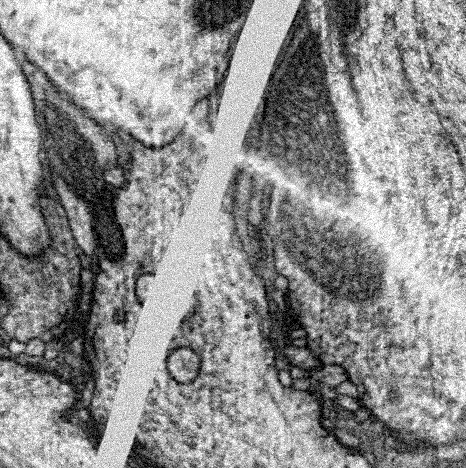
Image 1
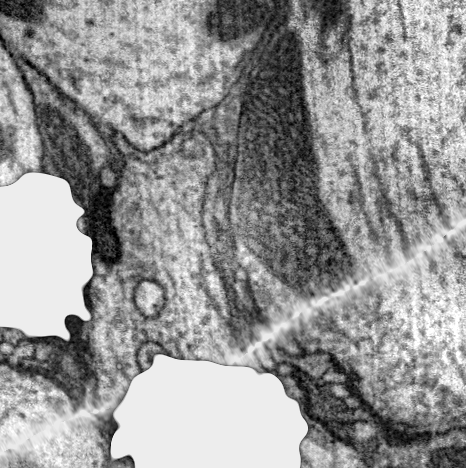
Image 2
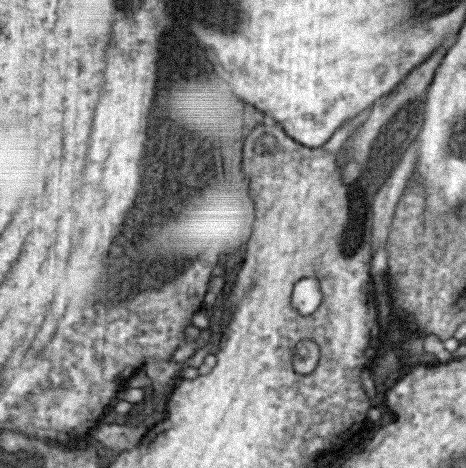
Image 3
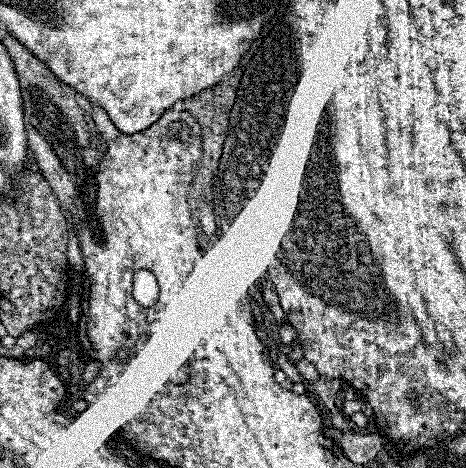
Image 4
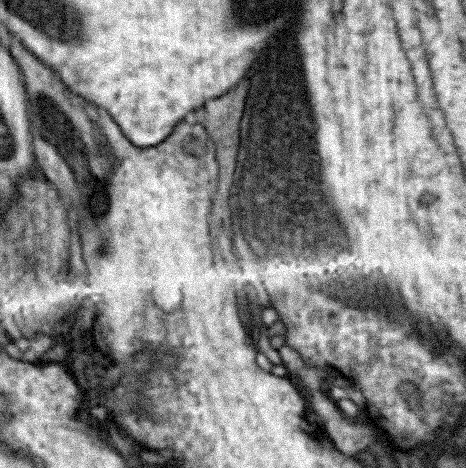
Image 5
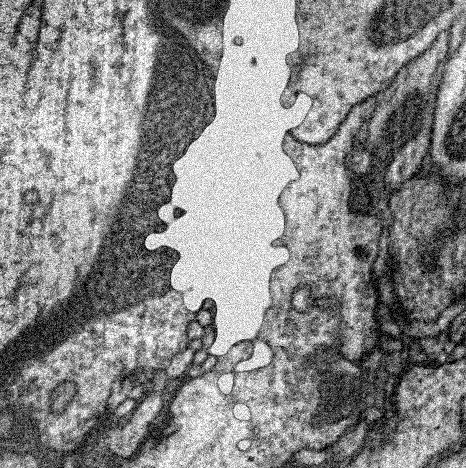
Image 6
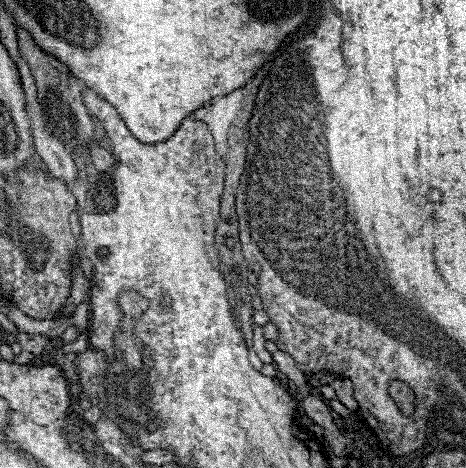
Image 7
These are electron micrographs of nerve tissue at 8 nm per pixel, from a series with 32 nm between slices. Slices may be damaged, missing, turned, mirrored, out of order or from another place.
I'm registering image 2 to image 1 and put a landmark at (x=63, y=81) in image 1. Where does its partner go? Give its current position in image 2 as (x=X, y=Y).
(x=65, y=88)

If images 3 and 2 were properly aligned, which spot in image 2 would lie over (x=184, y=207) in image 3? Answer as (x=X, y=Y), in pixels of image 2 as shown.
(x=273, y=211)

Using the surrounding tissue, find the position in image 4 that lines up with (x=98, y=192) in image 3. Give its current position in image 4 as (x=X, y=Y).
(x=379, y=199)

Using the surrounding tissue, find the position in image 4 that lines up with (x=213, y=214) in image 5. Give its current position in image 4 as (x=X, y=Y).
(x=195, y=197)

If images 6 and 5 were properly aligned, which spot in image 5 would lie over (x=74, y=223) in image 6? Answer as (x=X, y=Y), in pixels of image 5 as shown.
(x=384, y=225)

